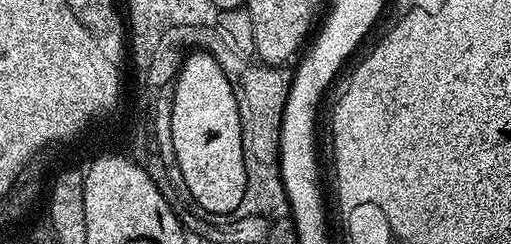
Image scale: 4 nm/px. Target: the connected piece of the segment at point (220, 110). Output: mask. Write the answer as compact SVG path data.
M192 52L187 56L188 59L185 57L179 63L170 90L170 148L182 172L187 197L192 197L191 201L202 207L208 216L232 216L239 211L242 196L246 192L243 124L238 116L238 102L234 100L232 80L211 54Z

